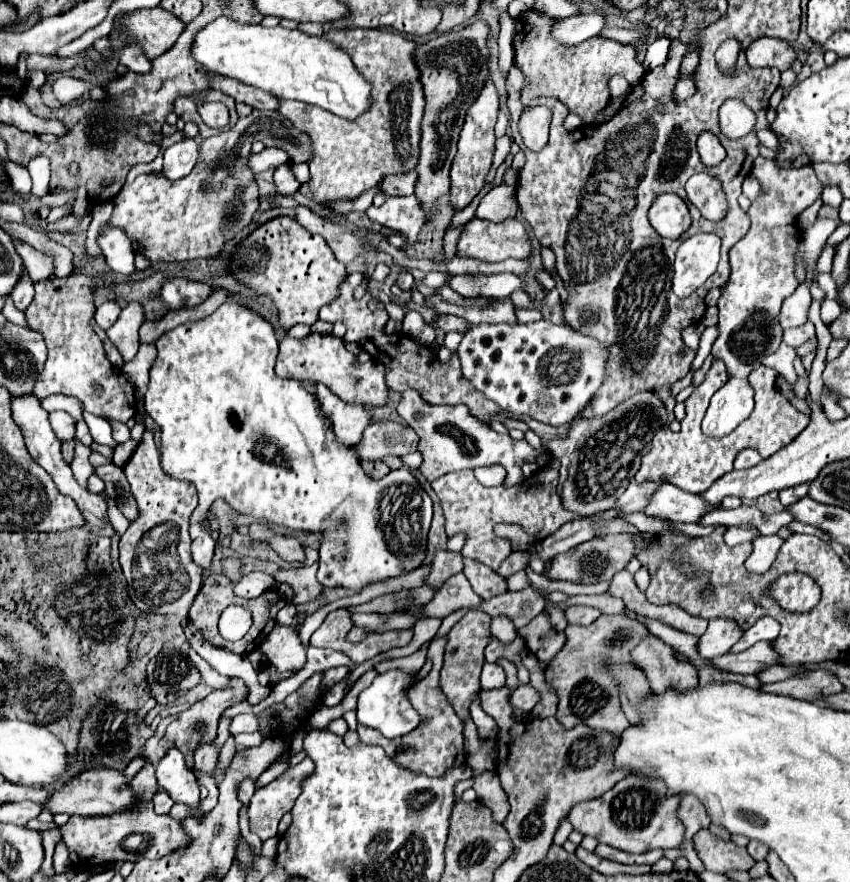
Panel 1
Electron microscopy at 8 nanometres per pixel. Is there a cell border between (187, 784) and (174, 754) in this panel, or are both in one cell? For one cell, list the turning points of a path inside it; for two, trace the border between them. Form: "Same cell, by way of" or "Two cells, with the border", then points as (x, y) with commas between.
Same cell, by way of (178, 762)

